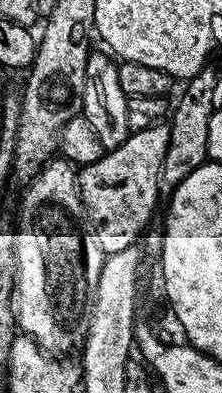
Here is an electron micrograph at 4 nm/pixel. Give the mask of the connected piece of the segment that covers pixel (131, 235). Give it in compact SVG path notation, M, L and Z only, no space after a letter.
M168 124L147 127L130 133L119 147L108 150L95 163L80 166L77 190L85 209L85 220L97 237L99 247L107 255L119 251L123 239L141 239L153 221L157 200L161 197L163 163L169 150Z

